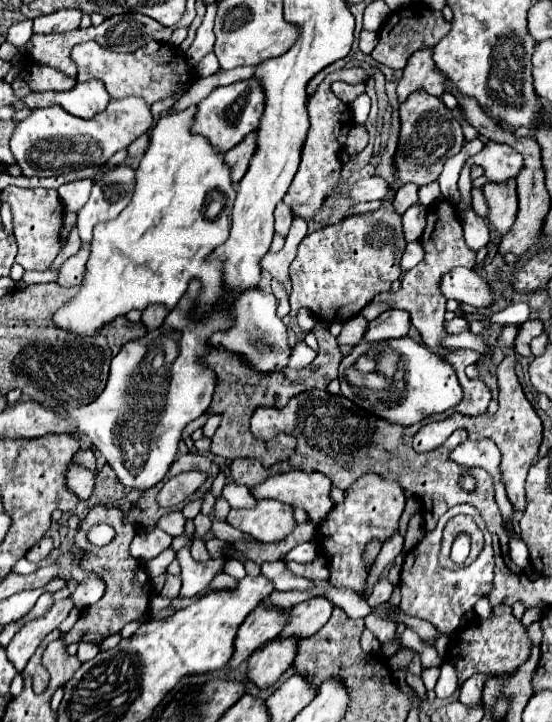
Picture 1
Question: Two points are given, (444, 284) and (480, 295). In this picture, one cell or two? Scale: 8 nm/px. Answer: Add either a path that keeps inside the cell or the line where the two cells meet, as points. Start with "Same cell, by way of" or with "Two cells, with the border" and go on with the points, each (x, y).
Same cell, by way of (447, 288)

